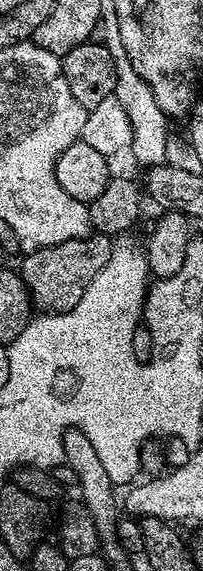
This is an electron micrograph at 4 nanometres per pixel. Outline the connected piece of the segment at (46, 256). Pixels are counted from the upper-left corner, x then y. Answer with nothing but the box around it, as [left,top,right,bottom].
[21,232,113,312]

